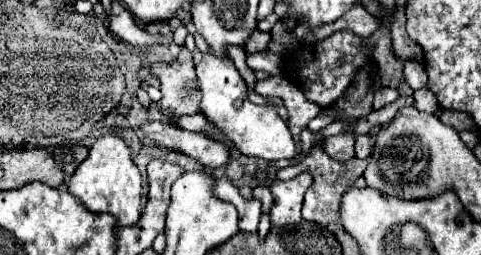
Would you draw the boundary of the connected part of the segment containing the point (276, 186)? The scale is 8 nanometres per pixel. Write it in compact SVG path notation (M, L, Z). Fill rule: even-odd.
M299 173L297 177L289 181L271 181L263 177L263 185L271 189L273 205L271 205L271 225L273 227L285 227L285 225L297 225L301 221L301 205L303 195L307 187L311 185L309 173Z

